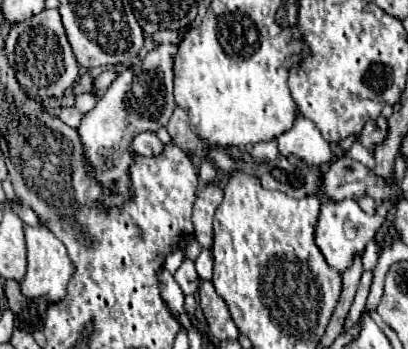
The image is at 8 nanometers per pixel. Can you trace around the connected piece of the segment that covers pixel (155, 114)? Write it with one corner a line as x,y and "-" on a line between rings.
158,44
146,54
140,66
130,66
128,70
120,72
98,104
84,116
82,126
78,128
88,160
94,166
94,176
104,186
106,204
118,204
128,196
130,184
126,170
134,154
132,138
142,130
156,132
160,126
166,126
176,108
172,96
172,66
176,50
176,44

